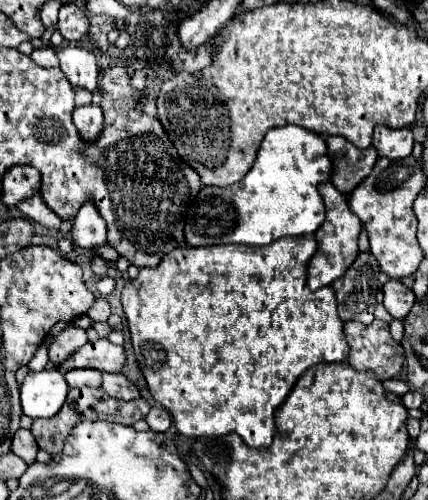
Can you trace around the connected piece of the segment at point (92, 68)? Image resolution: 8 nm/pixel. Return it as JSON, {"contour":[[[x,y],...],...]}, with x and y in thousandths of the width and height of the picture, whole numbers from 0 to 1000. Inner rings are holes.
{"contour":[[[145,94],[131,98],[131,114],[140,122],[140,138],[159,154],[173,174],[201,174],[220,182],[229,158],[229,130],[224,114],[210,98],[196,94]]]}

